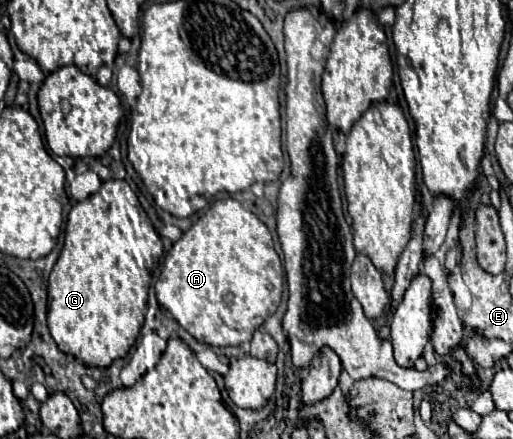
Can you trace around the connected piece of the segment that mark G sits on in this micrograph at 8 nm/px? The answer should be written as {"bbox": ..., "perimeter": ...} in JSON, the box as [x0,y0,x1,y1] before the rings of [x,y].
{"bbox":[47,181,163,367],"perimeter":[[[105,181],[97,193],[77,203],[65,227],[63,251],[49,275],[47,323],[51,337],[63,353],[83,361],[85,367],[109,367],[115,359],[127,357],[141,331],[147,309],[151,271],[163,255],[161,237],[155,233],[137,195],[125,181]]]}

